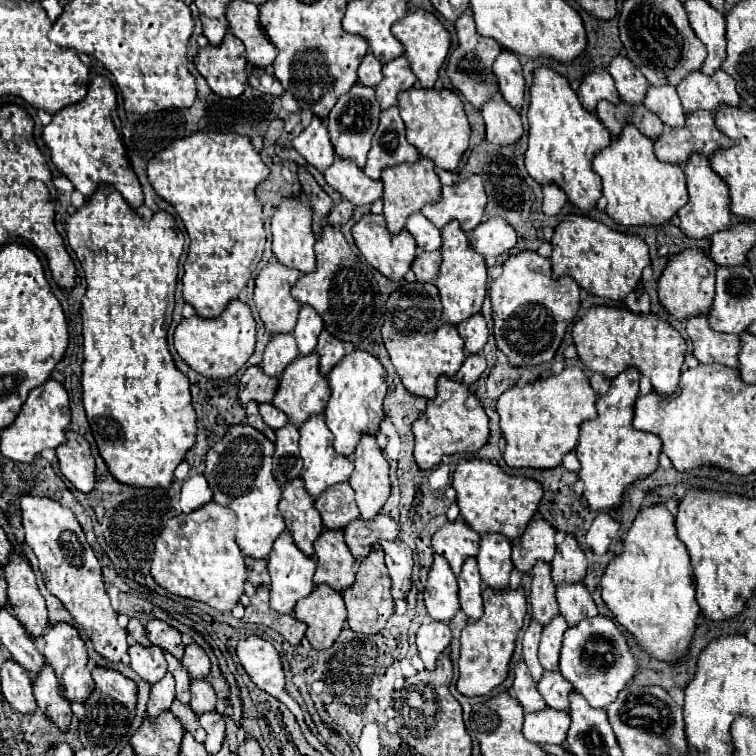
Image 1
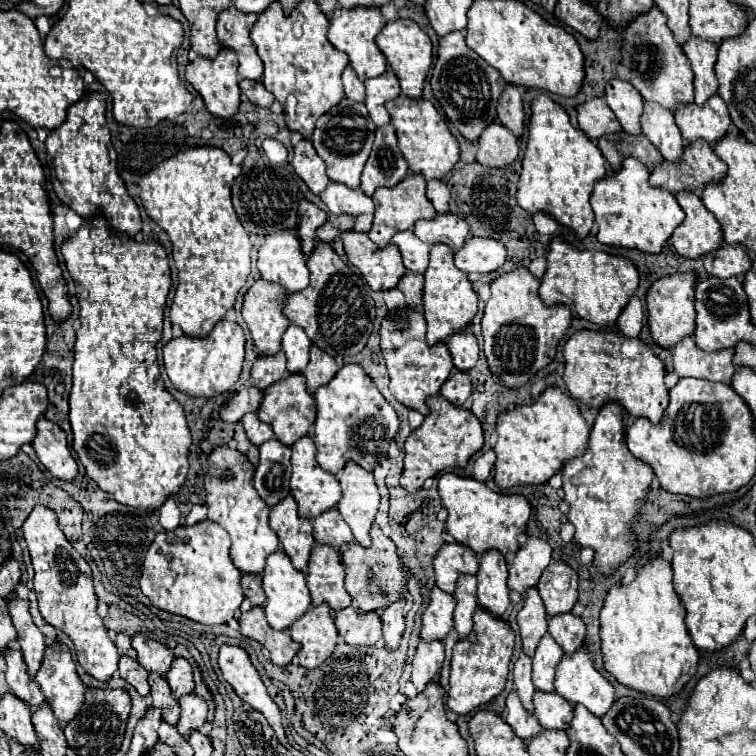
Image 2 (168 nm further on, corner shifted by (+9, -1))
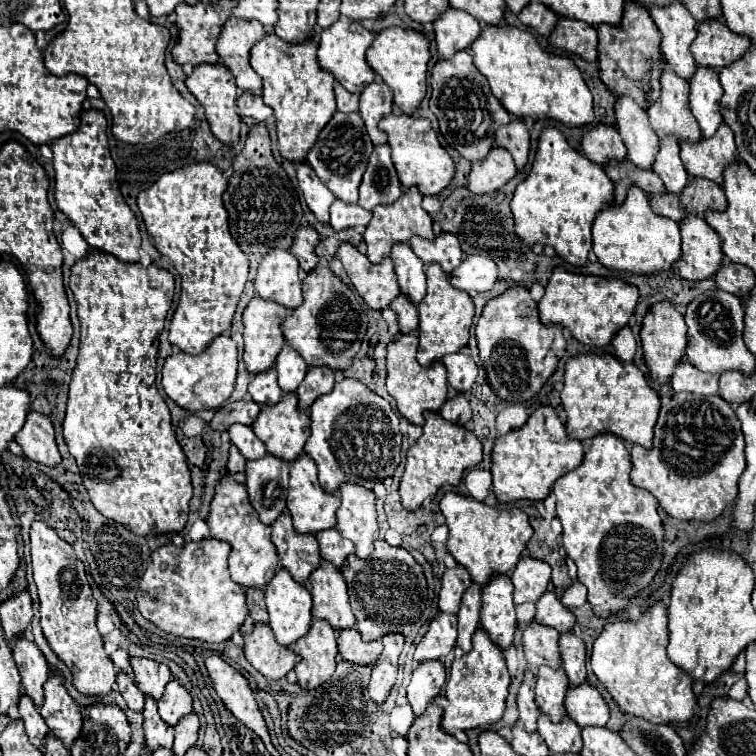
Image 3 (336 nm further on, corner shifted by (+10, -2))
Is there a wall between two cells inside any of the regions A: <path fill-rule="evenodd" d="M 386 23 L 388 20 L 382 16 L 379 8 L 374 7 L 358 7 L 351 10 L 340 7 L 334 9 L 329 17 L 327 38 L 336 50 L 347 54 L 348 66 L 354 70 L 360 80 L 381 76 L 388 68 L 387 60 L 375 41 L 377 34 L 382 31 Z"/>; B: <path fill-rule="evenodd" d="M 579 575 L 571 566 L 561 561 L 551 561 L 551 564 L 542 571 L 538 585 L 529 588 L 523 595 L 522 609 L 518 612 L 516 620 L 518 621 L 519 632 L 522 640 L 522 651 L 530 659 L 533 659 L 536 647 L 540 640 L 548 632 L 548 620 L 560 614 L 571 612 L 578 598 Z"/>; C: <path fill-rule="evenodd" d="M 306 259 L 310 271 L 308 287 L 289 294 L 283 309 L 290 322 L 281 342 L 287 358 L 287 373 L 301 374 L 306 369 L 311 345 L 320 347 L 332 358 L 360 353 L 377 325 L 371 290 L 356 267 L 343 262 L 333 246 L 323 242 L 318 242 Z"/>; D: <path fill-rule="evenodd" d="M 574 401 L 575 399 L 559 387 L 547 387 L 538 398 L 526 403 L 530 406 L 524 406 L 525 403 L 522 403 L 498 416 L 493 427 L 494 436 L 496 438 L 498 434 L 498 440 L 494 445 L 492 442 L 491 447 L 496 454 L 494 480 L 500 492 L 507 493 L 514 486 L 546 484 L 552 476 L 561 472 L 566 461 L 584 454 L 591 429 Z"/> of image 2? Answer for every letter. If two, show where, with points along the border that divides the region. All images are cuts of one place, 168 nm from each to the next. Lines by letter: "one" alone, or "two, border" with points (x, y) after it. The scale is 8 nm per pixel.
A: one
B: two, border (537, 587), (542, 603), (548, 619)
C: two, border (290, 323), (295, 323), (307, 335), (311, 344)
D: one

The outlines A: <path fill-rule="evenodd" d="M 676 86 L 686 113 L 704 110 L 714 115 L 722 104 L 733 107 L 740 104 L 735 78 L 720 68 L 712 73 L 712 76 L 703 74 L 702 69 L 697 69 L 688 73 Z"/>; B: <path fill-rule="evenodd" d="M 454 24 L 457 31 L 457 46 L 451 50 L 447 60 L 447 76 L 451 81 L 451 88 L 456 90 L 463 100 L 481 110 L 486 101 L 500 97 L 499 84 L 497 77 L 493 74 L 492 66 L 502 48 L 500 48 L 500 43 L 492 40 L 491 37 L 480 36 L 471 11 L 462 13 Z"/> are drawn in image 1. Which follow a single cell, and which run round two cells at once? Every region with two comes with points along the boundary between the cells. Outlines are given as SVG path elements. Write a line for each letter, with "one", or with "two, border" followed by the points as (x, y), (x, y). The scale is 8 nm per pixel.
A: one
B: one

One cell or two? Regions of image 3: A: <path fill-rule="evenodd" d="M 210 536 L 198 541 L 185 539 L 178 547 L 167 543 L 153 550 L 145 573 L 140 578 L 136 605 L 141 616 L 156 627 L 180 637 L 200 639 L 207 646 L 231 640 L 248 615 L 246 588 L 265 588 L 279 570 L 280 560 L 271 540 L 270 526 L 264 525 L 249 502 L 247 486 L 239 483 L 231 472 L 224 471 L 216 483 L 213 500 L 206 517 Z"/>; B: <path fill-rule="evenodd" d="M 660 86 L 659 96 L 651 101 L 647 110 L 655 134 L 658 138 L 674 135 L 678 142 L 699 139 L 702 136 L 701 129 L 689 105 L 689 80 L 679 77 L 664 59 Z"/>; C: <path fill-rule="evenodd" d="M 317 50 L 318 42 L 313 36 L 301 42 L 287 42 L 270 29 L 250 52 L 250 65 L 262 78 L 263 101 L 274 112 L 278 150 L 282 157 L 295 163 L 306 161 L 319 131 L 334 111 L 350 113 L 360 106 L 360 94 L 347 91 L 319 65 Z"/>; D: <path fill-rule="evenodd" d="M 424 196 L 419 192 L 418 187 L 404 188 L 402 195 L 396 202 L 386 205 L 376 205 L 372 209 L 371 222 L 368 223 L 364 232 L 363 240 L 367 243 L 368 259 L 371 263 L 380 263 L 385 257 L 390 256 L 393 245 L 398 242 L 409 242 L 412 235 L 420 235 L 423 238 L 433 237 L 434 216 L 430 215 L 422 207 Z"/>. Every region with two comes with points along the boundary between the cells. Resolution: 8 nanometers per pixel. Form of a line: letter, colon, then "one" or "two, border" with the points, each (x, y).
A: two, border (210, 536), (226, 541), (229, 544), (230, 552), (227, 557), (229, 575), (245, 588)
B: one
C: two, border (335, 81), (333, 92), (337, 109)
D: one

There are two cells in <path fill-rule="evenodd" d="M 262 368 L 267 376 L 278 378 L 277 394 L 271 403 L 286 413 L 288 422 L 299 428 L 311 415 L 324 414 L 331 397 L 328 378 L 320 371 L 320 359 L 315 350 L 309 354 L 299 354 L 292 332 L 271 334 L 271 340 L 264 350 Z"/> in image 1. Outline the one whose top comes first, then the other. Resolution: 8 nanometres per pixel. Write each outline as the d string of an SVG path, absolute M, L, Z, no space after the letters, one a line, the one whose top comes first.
M292 332L283 334L271 334L271 340L267 343L262 360L263 372L267 376L280 378L283 370L299 356L299 350L295 336Z
M314 350L309 354L299 354L290 365L287 365L278 378L277 394L271 403L286 413L288 422L299 428L311 415L324 414L330 397L328 378L321 373L319 355Z

